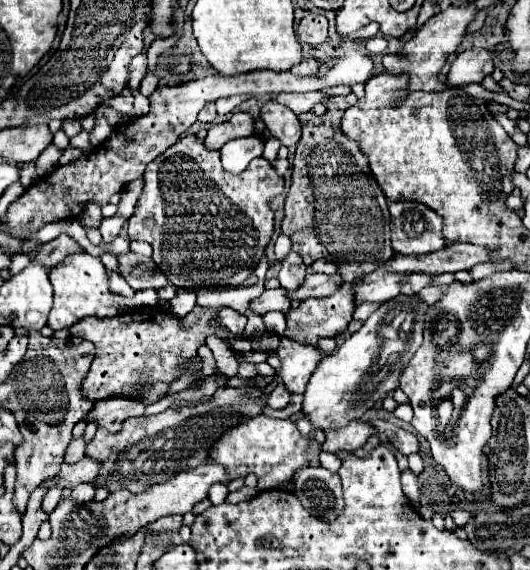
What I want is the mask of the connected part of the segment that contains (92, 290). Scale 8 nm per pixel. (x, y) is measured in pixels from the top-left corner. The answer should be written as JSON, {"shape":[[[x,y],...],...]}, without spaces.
{"shape":[[[86,252],[72,254],[64,262],[54,266],[50,270],[50,282],[54,286],[54,306],[48,314],[48,326],[52,330],[68,328],[86,316],[108,318],[108,316],[118,316],[120,312],[126,312],[128,309],[136,311],[145,307],[155,307],[158,303],[157,292],[151,288],[137,291],[132,298],[112,294],[108,288],[108,274],[102,260]]]}

